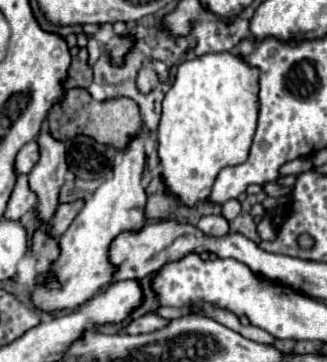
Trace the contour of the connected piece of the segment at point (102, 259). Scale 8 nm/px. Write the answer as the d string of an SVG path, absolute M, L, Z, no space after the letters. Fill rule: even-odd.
M142 131L130 145L122 151L120 163L114 167L114 175L106 179L84 203L82 211L72 221L70 229L58 239L60 255L50 265L50 273L58 279L60 287L48 287L46 283L36 283L30 293L30 305L42 313L54 313L62 309L76 309L94 297L104 285L112 281L116 265L110 263L110 243L122 231L140 231L146 223L146 191L142 187L142 171L146 165L144 155L146 131Z

